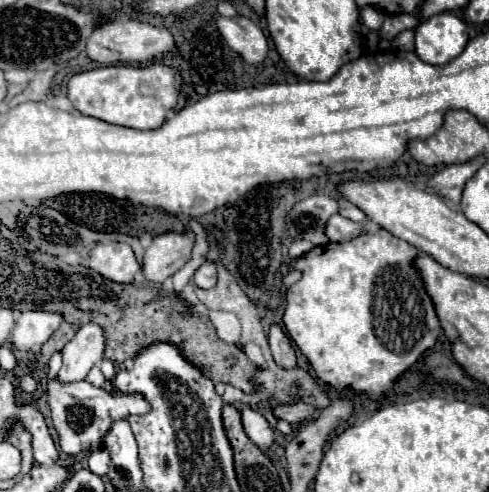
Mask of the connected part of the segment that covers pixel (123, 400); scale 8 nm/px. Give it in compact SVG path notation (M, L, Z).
M53 378L47 382L47 394L61 450L69 456L83 456L91 450L91 446L99 448L105 430L109 430L109 426L117 418L129 418L131 414L149 412L149 402L145 402L145 398L141 398L139 394L111 394L105 388L97 388L85 380L61 384L57 378Z

